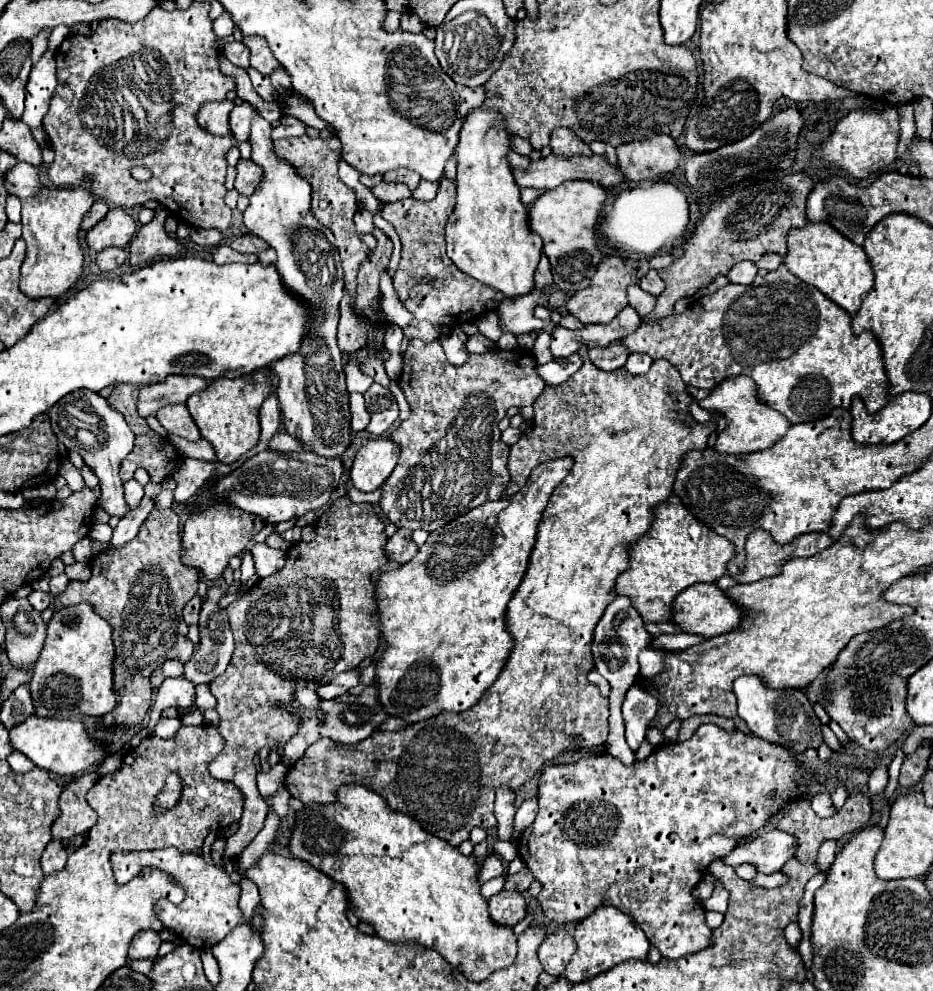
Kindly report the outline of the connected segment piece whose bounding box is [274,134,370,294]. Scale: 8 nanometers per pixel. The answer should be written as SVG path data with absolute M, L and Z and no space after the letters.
M308 134L298 136L298 138L282 138L276 140L276 152L280 158L288 160L296 170L312 184L312 212L314 216L326 224L334 236L336 236L336 246L342 256L342 268L344 268L344 284L346 288L354 294L356 292L356 274L360 262L370 254L370 248L360 240L356 228L354 228L354 214L358 210L358 202L354 196L354 190L350 190L344 182L338 178L338 158L340 158L340 140L336 136L322 140L322 138L310 138Z

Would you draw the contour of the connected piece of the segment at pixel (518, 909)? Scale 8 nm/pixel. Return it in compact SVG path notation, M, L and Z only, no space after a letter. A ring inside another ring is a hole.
M502 890L502 892L494 894L488 900L488 904L490 904L492 920L498 924L504 924L504 926L518 924L526 914L526 900L520 892Z

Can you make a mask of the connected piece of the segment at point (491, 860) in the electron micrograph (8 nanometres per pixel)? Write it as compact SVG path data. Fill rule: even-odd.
M490 854L484 862L482 862L482 868L480 868L480 876L478 880L484 884L488 882L490 878L496 878L504 872L504 866L502 866L502 860L496 856L496 854Z

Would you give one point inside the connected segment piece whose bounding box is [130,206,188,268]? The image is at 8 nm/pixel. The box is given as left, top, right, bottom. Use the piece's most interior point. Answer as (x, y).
(152, 243)

